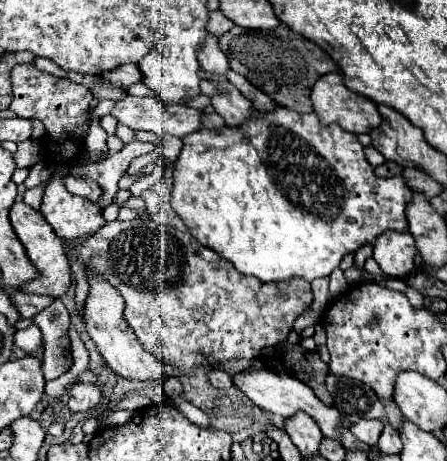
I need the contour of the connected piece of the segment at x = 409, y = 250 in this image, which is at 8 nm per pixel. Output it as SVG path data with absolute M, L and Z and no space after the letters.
M385 231L377 237L373 247L373 259L379 263L381 271L391 277L407 275L413 269L415 255L417 247L409 231Z

